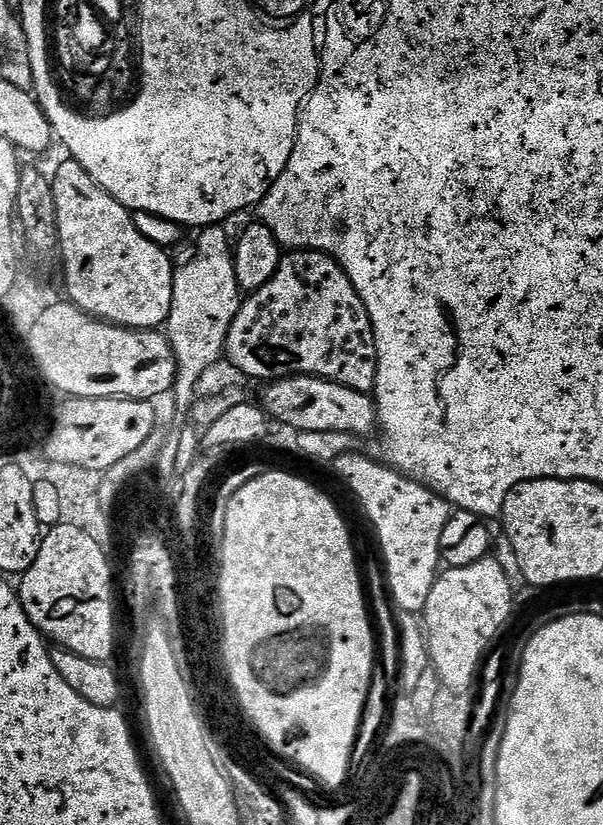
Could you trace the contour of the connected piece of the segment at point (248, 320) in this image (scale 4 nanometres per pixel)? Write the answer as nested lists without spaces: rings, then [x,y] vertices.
[[[288,250],[280,257],[278,270],[274,270],[274,278],[266,282],[257,292],[249,292],[243,297],[237,317],[234,318],[233,324],[229,328],[222,343],[222,352],[227,361],[232,363],[239,372],[246,378],[252,376],[256,380],[271,382],[280,379],[286,379],[287,376],[317,376],[318,379],[326,379],[330,382],[340,383],[342,386],[350,387],[354,391],[371,393],[376,386],[378,378],[378,354],[376,353],[376,339],[374,338],[374,326],[370,322],[370,314],[350,278],[342,270],[342,266],[325,252],[314,252],[311,250]]]

